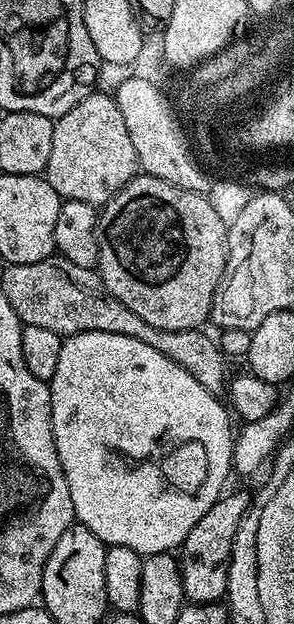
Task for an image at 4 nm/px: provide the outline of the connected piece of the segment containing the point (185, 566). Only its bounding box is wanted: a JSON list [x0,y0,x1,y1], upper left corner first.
[179,490,249,604]

